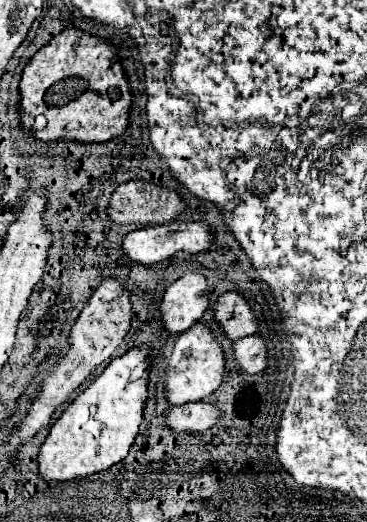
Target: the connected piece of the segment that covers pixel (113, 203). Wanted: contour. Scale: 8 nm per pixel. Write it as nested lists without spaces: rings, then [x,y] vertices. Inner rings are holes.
[[[140,179],[128,181],[120,185],[110,199],[108,217],[116,223],[136,223],[136,225],[162,225],[170,223],[174,217],[178,217],[182,211],[186,211],[186,201],[174,191],[166,187],[158,187]]]

